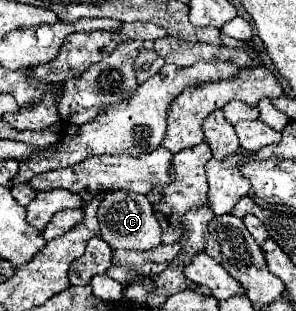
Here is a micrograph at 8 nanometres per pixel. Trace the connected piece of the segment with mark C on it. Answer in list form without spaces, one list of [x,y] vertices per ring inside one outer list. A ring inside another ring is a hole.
[[[109,191],[99,205],[97,217],[101,225],[101,239],[107,241],[111,249],[147,251],[161,245],[161,227],[145,195],[137,195],[133,191]]]

